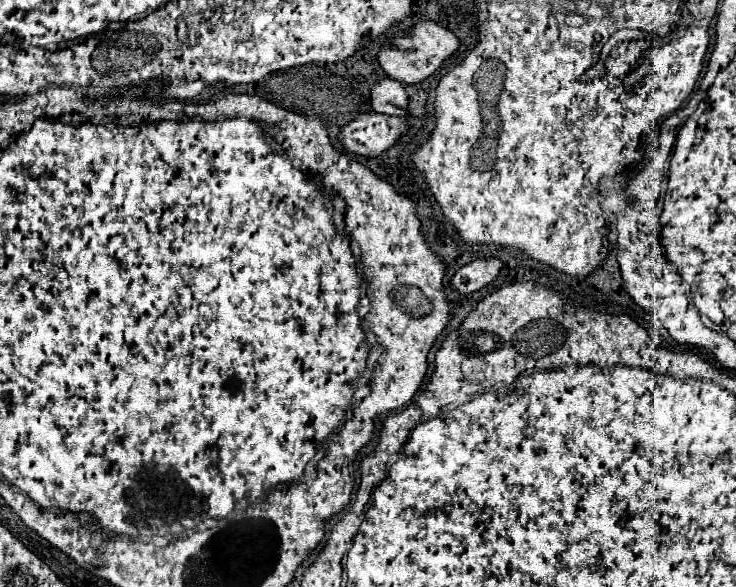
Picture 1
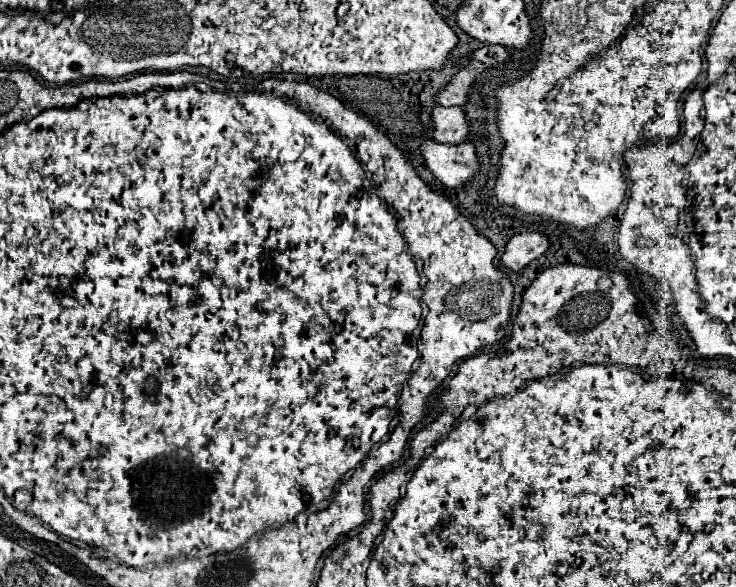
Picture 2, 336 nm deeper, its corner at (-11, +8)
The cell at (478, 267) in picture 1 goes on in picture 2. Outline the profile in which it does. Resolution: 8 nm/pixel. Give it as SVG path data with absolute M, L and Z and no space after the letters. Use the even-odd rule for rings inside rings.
M525 232L525 234L515 234L507 244L505 252L501 256L501 264L509 270L521 270L525 268L531 260L539 258L547 250L549 242L543 234L539 232Z

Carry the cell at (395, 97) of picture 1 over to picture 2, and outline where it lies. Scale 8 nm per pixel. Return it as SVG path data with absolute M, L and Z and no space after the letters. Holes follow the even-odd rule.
M435 106L431 112L431 126L433 126L433 138L437 142L447 144L459 144L467 140L467 120L459 106Z

